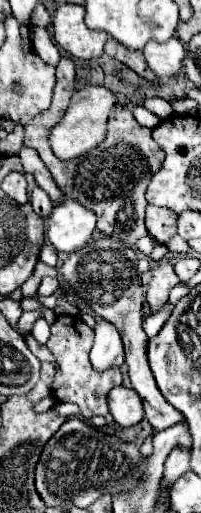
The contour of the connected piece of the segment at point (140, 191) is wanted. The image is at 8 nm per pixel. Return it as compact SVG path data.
M62 58L56 66L56 88L54 98L48 110L40 112L30 124L24 126L24 146L34 148L46 168L50 170L52 178L60 186L60 190L66 194L66 198L72 198L80 202L84 208L92 210L98 218L96 228L106 236L116 236L124 240L126 244L134 246L138 238L148 234L144 226L144 208L146 208L146 186L148 180L158 172L160 164L164 162L164 150L152 140L152 130L140 126L132 112L128 108L114 108L108 120L108 136L100 144L100 148L90 150L88 154L80 158L72 158L66 162L60 162L52 148L48 134L56 126L56 122L62 120L66 114L66 108L70 106L70 98L74 94L74 62L68 58Z

